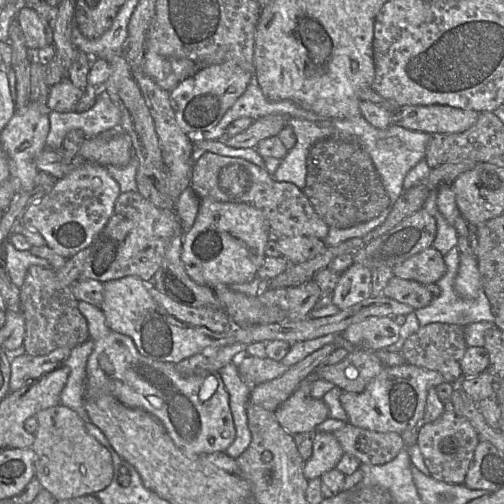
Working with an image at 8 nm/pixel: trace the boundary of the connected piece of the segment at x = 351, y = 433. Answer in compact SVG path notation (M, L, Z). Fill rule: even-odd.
M346 422L341 429L333 432L345 454L355 456L361 464L382 465L392 461L405 448L402 436L395 432L375 432L359 428Z

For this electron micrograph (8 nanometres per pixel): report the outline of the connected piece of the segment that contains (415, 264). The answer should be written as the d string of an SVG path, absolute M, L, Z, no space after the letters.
M430 247L393 267L397 278L414 280L423 285L436 284L446 273L444 256Z

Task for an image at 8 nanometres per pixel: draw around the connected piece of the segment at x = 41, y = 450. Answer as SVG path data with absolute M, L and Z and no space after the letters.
M58 404L39 411L38 427L31 448L35 452L35 478L56 500L93 495L112 481L110 452L85 427L85 421L72 409Z

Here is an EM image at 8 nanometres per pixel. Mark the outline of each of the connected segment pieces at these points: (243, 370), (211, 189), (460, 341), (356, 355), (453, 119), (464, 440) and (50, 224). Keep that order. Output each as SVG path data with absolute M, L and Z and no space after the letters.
M247 354L241 358L237 369L244 381L249 385L257 385L280 377L288 370L288 367L281 361Z
M198 152L192 171L190 187L199 197L220 202L249 204L263 213L272 239L307 236L323 240L329 226L318 216L304 192L290 182L276 182L266 169L243 159L221 156L212 152Z
M436 322L426 326L420 326L416 333L407 338L400 353L407 364L437 371L443 375L446 382L459 385L463 378L461 360L467 348L468 345L465 342L464 327L456 324Z
M354 348L343 361L321 368L306 379L310 382L323 379L338 386L342 391L361 393L384 369L375 351Z
M408 105L397 113L397 124L412 131L428 134L461 133L472 127L479 113L448 105Z
M452 409L446 410L438 419L425 424L417 439L430 476L437 481L462 485L465 483L470 464L479 443L476 430L470 422Z
M87 161L56 180L43 198L31 204L22 217L22 224L38 231L48 247L69 259L92 245L112 216L120 194L119 184L106 166Z

